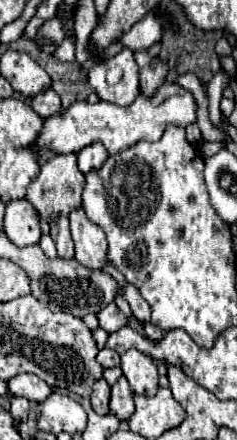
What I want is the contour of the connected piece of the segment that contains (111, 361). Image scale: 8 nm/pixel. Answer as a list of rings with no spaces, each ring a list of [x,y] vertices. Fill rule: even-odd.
[[[101,349],[101,351],[97,353],[97,361],[99,361],[105,369],[109,369],[109,367],[119,367],[119,353],[113,351],[113,349]]]

